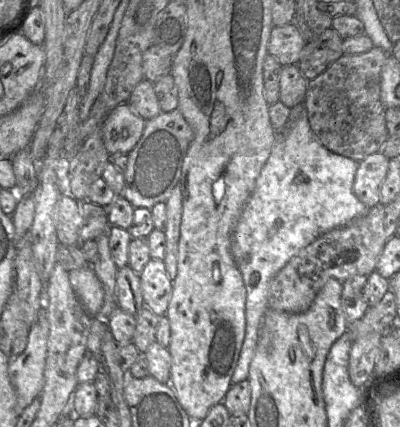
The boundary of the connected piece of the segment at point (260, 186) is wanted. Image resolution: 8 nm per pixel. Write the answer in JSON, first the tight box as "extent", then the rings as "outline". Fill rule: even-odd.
{"extent":[231,101,368,385],"outline":[[[278,101],[274,104],[269,105],[269,118],[270,122],[272,124],[273,129],[275,132],[275,143],[272,147],[270,156],[268,157],[265,165],[263,166],[259,177],[257,178],[256,185],[254,188],[254,191],[248,200],[247,204],[245,205],[243,212],[236,224],[236,227],[233,231],[232,238],[231,238],[231,254],[232,257],[240,270],[243,278],[243,283],[246,289],[246,303],[245,303],[245,315],[246,315],[246,328],[245,328],[245,336],[244,341],[242,344],[241,352],[239,355],[239,359],[236,365],[236,368],[234,370],[234,373],[231,377],[231,384],[234,385],[236,383],[239,383],[243,380],[248,379],[249,375],[249,366],[252,361],[255,348],[257,345],[258,337],[259,337],[259,329],[262,325],[262,320],[264,317],[264,314],[269,309],[268,307],[268,294],[269,294],[269,287],[271,280],[273,277],[277,274],[279,270],[281,270],[287,262],[294,257],[301,249],[305,248],[307,245],[309,245],[311,242],[313,242],[315,239],[317,239],[322,234],[348,224],[349,222],[355,220],[356,218],[364,215],[368,211],[368,207],[362,203],[356,195],[353,193],[353,182],[356,174],[356,170],[358,168],[359,162],[350,159],[348,157],[344,157],[342,155],[336,154],[327,148],[325,148],[316,138],[313,134],[310,124],[306,115],[306,110],[304,108],[304,104],[298,104],[301,105],[301,112],[300,115],[293,119],[292,122],[290,121],[290,113],[291,109],[287,106],[285,106],[282,102]],[[253,273],[259,274],[259,281],[256,285],[252,286],[250,284],[250,275]]]}

